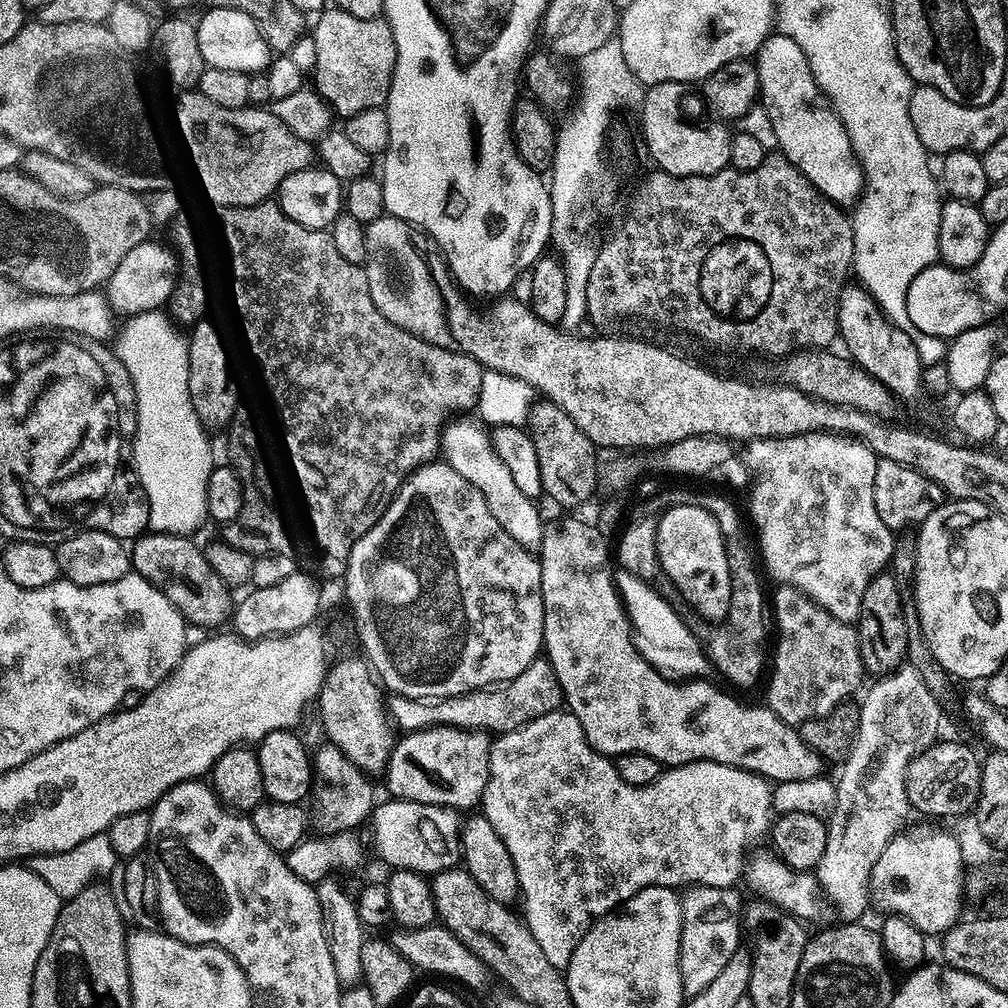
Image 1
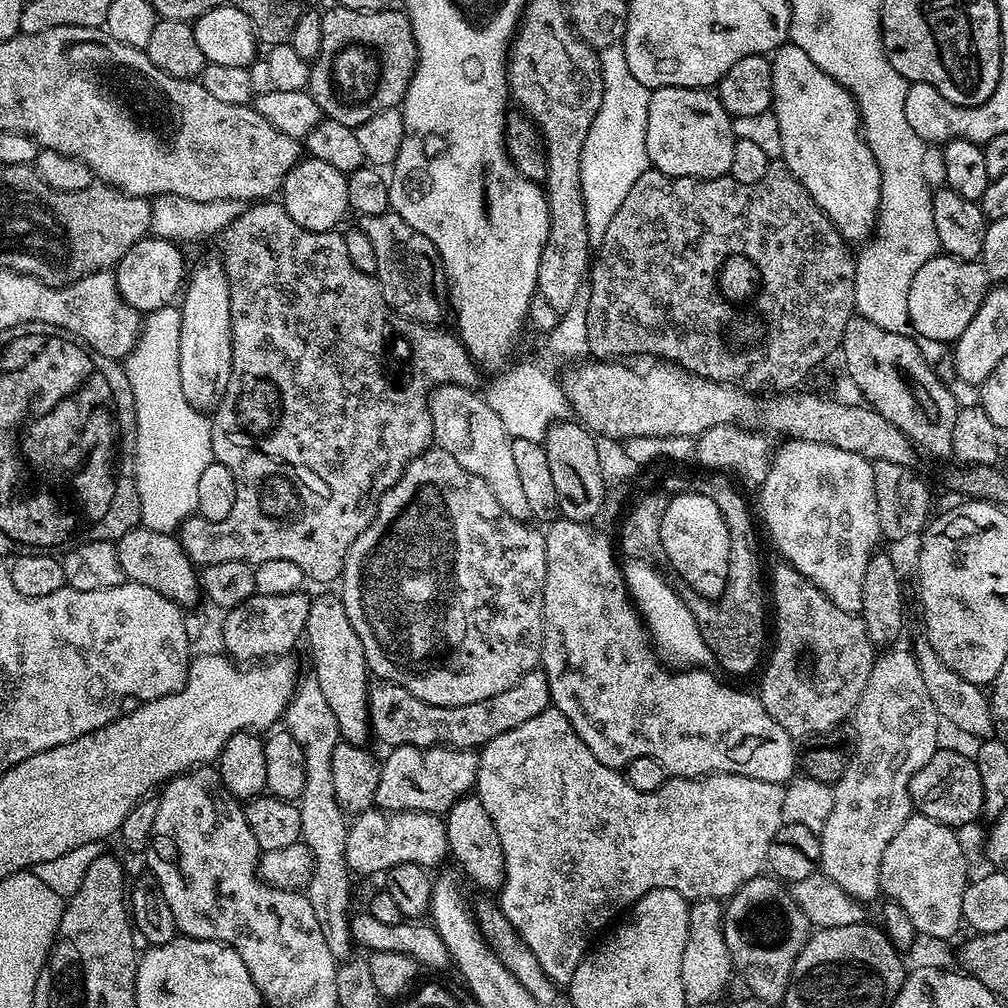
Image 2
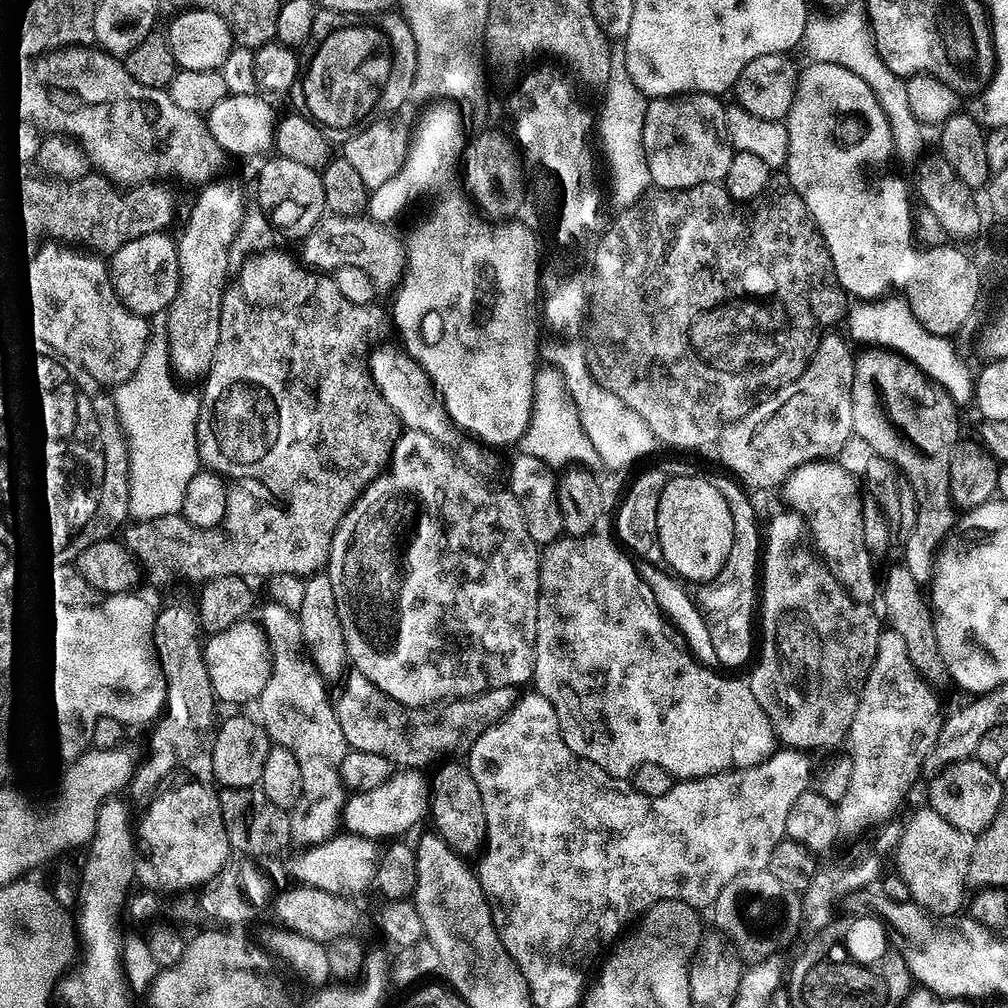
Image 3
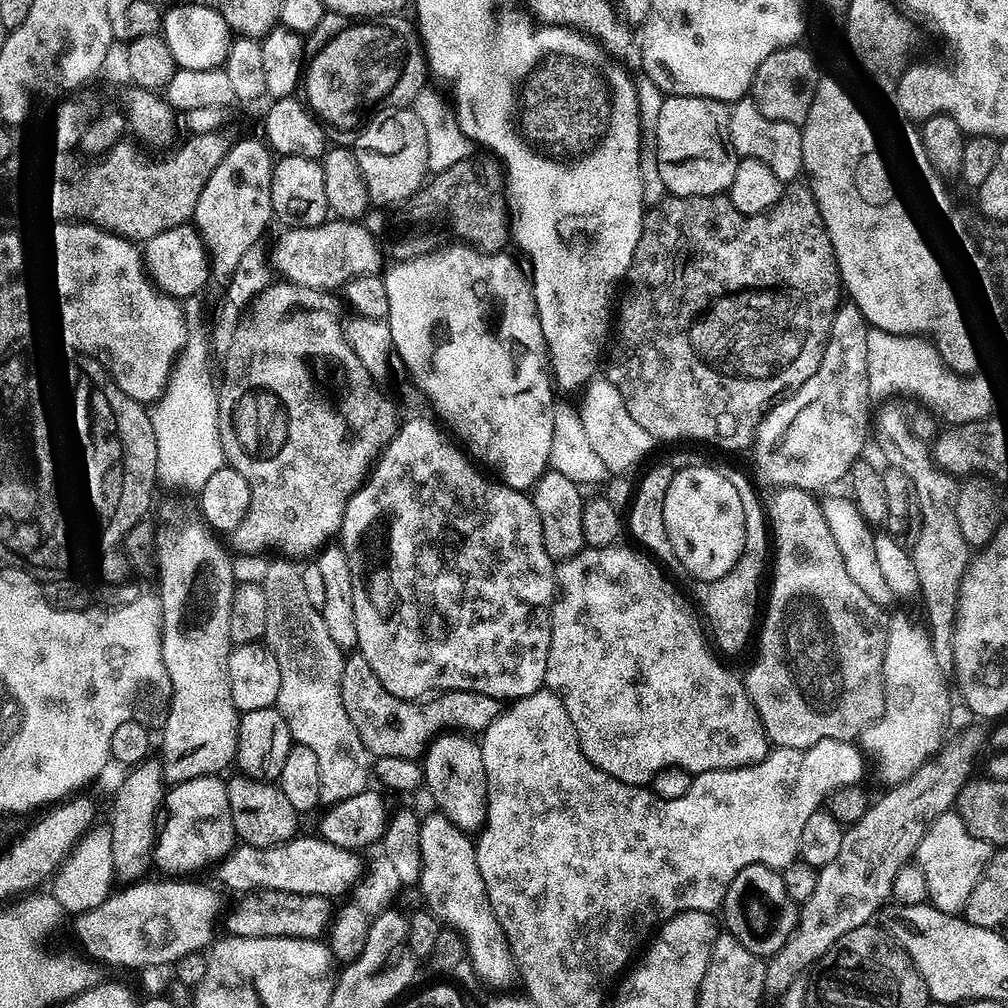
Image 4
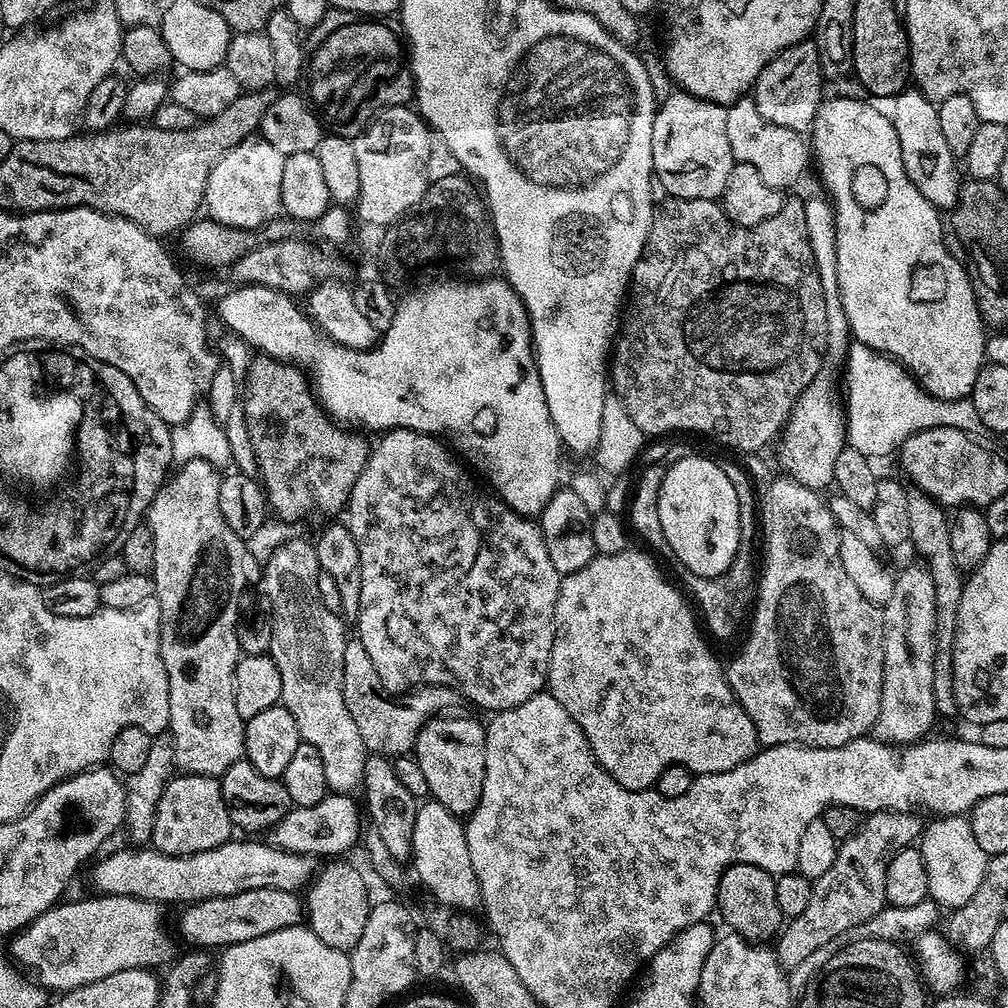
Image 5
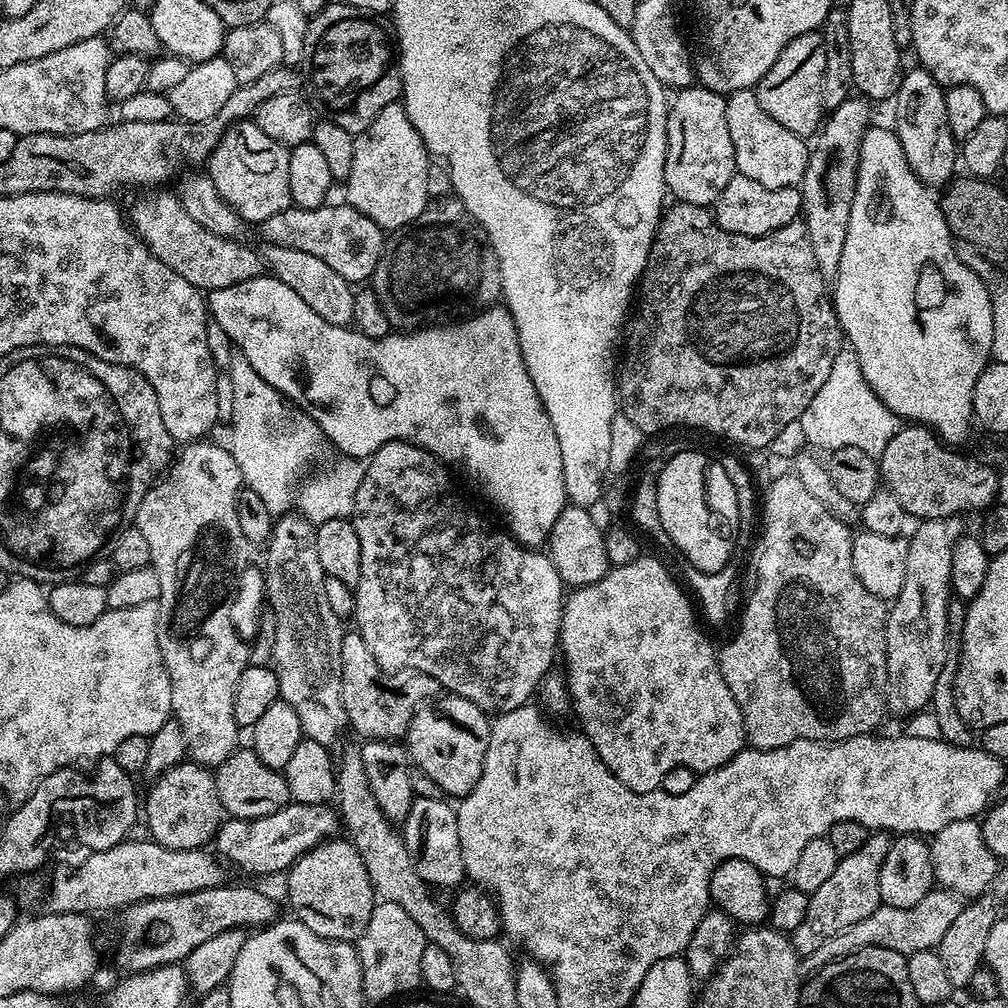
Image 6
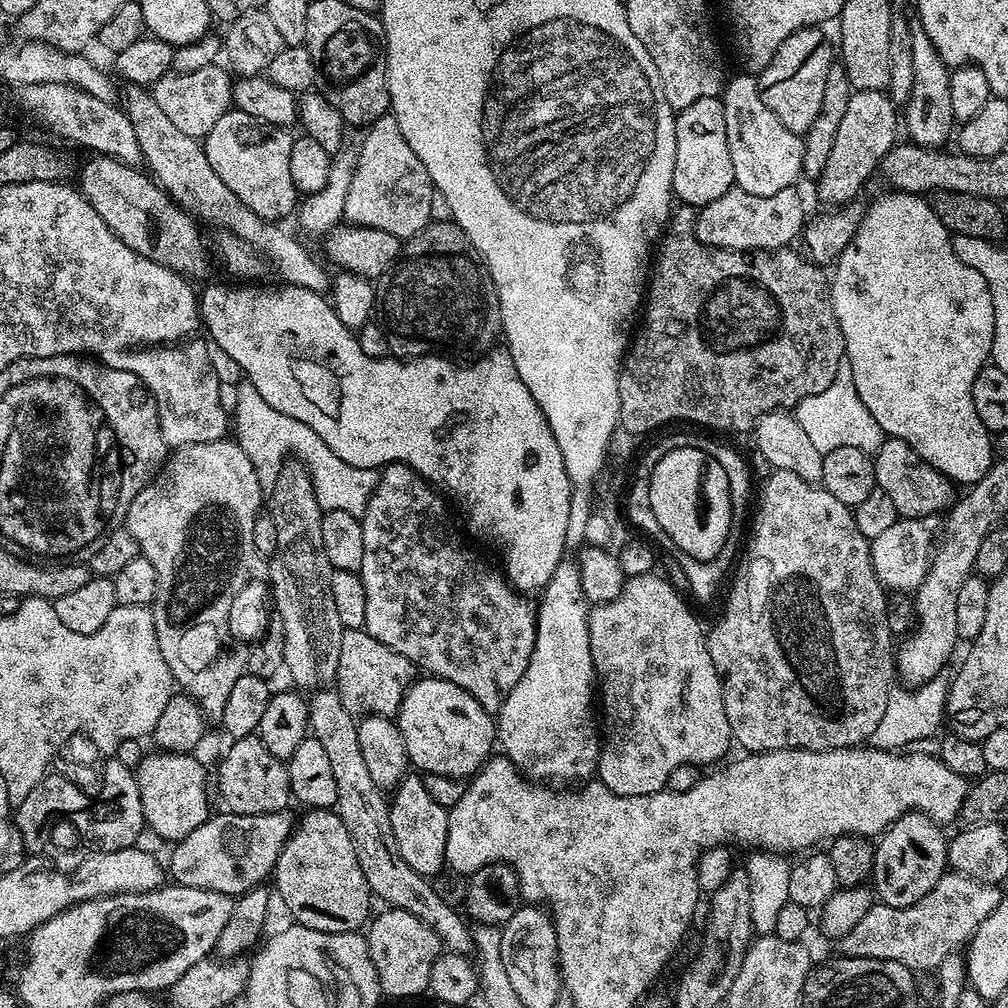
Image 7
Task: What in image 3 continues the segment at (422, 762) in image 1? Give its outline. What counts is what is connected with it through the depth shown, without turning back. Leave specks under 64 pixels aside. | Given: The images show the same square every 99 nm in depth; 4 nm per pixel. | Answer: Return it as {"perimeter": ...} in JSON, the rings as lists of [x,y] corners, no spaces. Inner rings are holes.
{"perimeter":[[[396,770],[386,782],[382,782],[382,786],[374,786],[374,790],[366,790],[349,795],[344,802],[343,811],[343,827],[349,833],[358,836],[367,836],[369,839],[379,839],[380,836],[396,836],[392,838],[400,838],[403,832],[411,830],[415,824],[420,824],[430,812],[430,780],[425,773],[420,770]]]}

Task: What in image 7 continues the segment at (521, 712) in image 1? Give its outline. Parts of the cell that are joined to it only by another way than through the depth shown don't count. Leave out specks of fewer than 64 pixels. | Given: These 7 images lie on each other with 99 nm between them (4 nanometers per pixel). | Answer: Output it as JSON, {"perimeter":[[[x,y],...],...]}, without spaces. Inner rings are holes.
{"perimeter":[[[350,628],[342,634],[334,691],[340,696],[345,710],[354,717],[395,717],[400,711],[402,698],[408,693],[417,676],[418,669],[410,662],[410,658],[390,650],[390,646],[378,642],[378,638],[374,638],[363,628]]]}

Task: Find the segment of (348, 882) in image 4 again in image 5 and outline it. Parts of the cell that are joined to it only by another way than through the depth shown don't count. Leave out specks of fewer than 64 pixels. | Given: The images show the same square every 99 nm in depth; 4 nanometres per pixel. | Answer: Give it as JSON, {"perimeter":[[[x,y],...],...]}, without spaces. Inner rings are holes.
{"perimeter":[[[229,838],[222,846],[189,856],[168,856],[148,846],[139,850],[132,846],[112,850],[105,860],[95,861],[92,884],[97,893],[105,896],[133,896],[139,900],[155,900],[161,906],[187,906],[198,900],[233,896],[259,888],[299,893],[317,871],[317,861],[311,856],[288,852],[268,842],[259,844],[256,838],[236,839]]]}

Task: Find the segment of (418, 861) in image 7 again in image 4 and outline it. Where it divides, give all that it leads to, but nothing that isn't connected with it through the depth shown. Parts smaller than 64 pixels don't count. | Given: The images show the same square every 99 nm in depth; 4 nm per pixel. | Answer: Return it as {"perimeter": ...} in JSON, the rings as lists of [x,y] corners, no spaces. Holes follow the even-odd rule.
{"perimeter":[[[433,814],[424,816],[420,821],[420,837],[422,838],[422,870],[418,891],[424,895],[427,911],[439,918],[449,929],[459,933],[464,941],[467,963],[472,963],[476,976],[484,984],[496,988],[492,990],[508,990],[512,979],[517,979],[516,962],[512,959],[512,951],[506,942],[506,934],[490,906],[490,898],[486,894],[486,882],[482,882],[482,874],[478,870],[476,861],[476,845],[473,837],[459,828],[455,828],[445,816]]]}

